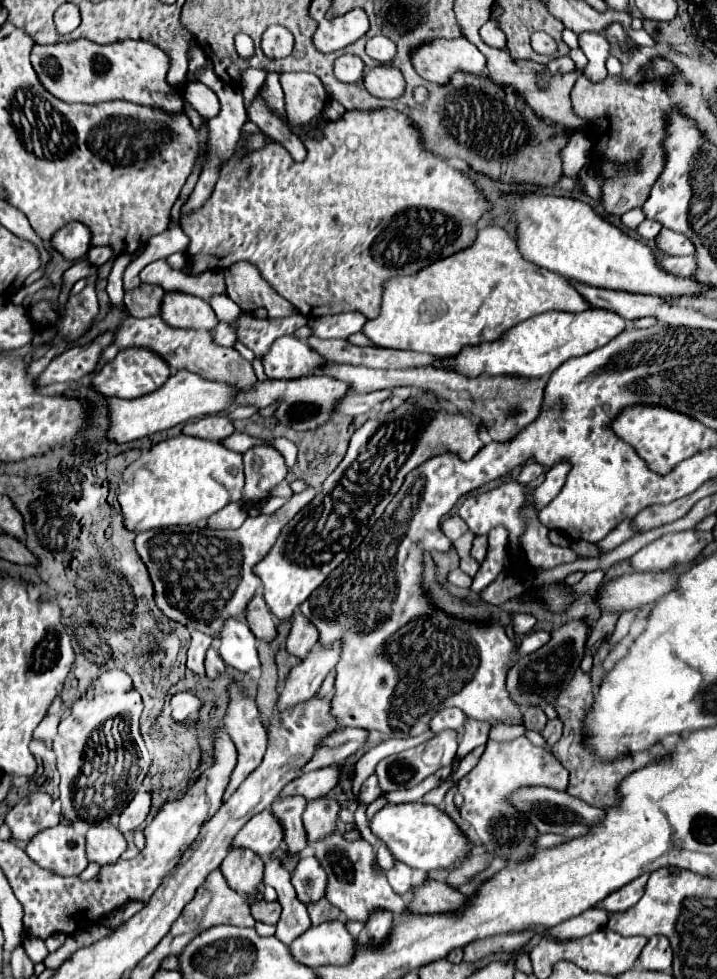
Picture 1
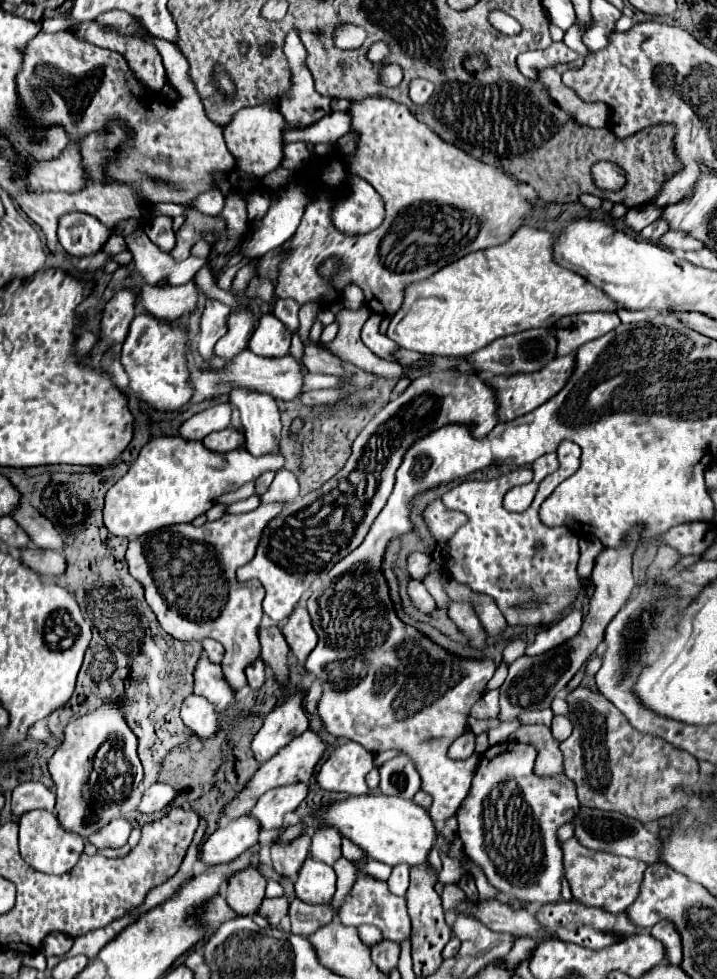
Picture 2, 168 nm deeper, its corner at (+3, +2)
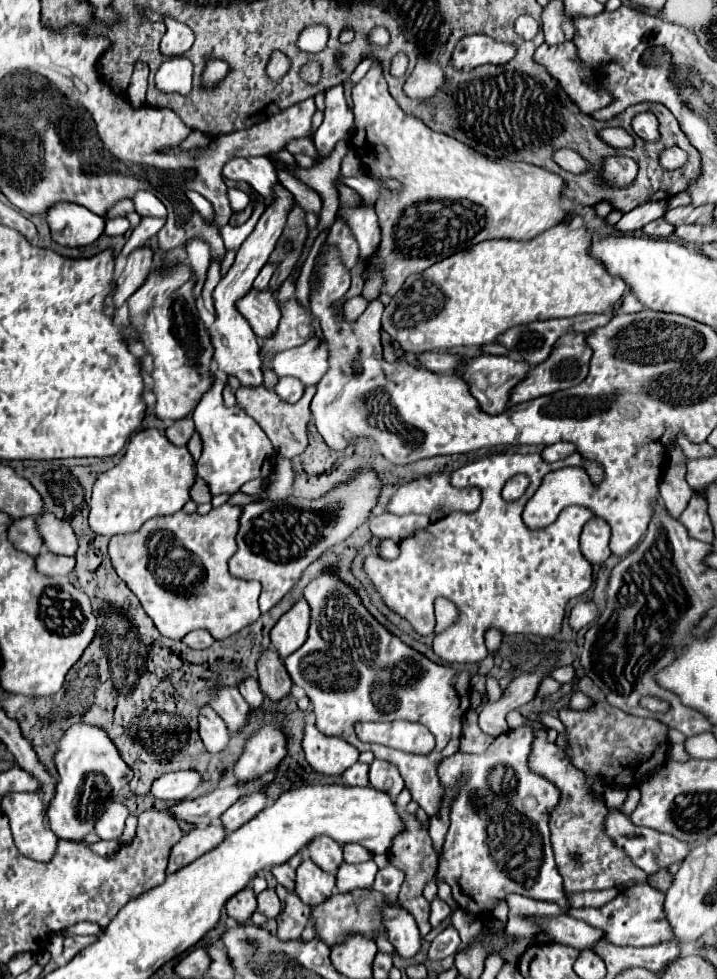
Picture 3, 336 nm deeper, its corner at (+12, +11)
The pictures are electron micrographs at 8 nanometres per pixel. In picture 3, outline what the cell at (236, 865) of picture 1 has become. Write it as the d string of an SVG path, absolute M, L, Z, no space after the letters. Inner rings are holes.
M245 886L237 894L233 894L225 904L227 916L231 916L237 922L247 922L255 912L255 908L257 908L257 898L251 886Z

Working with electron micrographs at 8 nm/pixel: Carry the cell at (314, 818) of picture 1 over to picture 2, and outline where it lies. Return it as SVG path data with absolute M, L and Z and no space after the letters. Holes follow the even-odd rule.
M334 827L328 829L320 829L312 835L312 847L310 847L310 855L326 865L334 865L340 857L340 833L334 831Z

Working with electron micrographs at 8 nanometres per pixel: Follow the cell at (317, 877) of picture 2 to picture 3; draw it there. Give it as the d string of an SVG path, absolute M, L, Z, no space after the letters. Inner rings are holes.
M305 858L297 868L295 894L309 906L319 906L325 902L335 888L335 876L321 870L315 862Z

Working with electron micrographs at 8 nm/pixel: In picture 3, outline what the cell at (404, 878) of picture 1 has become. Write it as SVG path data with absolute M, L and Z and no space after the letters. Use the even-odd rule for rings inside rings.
M387 864L385 868L381 868L381 870L377 872L373 888L393 900L393 898L397 898L397 894L399 894L399 888L401 888L401 884L403 884L403 878L405 878L405 874L403 874L399 868L395 868L393 864Z

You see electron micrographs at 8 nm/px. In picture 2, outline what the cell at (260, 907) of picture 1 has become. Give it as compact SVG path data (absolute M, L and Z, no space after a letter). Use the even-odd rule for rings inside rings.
M276 897L276 899L264 899L262 907L258 911L262 917L268 919L268 923L280 923L288 915L288 899Z

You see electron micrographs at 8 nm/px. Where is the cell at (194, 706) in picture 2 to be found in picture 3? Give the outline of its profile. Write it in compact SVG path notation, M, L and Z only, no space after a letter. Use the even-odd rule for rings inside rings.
M211 706L199 708L199 736L209 752L221 752L229 742L229 730Z

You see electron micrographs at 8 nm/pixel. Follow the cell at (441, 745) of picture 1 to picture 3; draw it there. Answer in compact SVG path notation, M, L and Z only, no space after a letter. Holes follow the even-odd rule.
M379 758L373 760L373 764L371 764L369 782L371 782L373 788L385 790L391 796L397 796L405 788L399 770L391 762L385 762L385 760L379 760Z

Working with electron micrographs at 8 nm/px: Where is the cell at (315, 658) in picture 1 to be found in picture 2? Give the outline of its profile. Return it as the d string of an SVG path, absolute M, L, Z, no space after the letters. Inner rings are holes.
M288 695L288 699L270 711L262 729L252 741L252 751L258 763L266 763L282 747L286 747L296 735L308 729L308 717L302 711L302 695Z

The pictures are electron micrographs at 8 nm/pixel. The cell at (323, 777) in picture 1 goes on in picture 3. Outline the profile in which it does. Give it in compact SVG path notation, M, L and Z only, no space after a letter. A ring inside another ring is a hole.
M253 792L247 794L243 798L239 798L239 802L235 802L225 814L223 814L223 826L225 830L233 832L237 828L241 828L243 824L247 824L249 820L253 820L263 808L267 806L267 794L265 792Z

